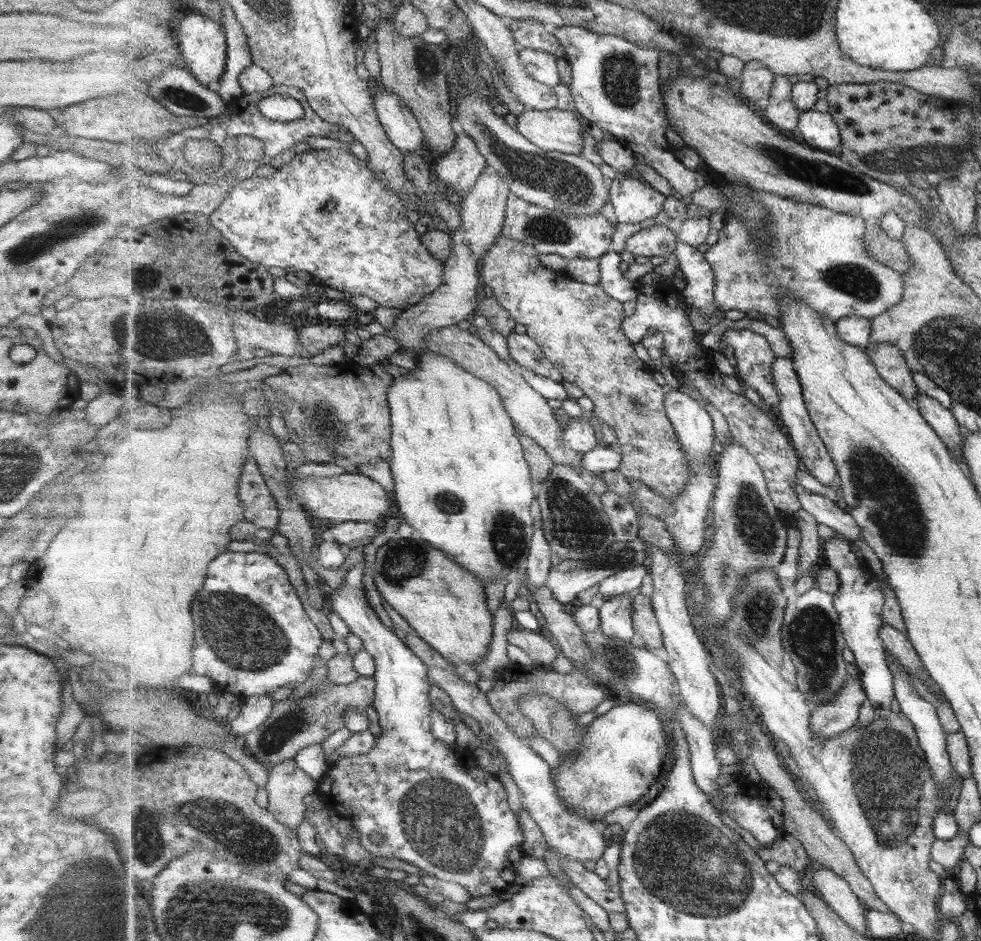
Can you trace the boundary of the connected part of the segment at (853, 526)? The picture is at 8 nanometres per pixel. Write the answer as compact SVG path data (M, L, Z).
M798 483L795 486L795 491L799 493L802 508L813 514L821 524L847 536L851 541L861 539L861 525L846 508L839 508L837 501L833 502L821 494L813 494Z

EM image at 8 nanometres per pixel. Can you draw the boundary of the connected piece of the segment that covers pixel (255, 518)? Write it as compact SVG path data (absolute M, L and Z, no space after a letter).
M251 456L238 483L239 498L245 504L245 518L261 528L277 530L280 510L264 480L257 461Z

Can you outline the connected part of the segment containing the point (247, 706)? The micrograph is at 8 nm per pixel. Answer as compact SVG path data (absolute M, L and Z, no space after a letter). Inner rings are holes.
M272 694L253 695L244 697L241 700L241 713L233 721L227 720L231 726L230 732L237 735L243 735L253 732L256 728L261 727L267 718L274 712L274 700Z

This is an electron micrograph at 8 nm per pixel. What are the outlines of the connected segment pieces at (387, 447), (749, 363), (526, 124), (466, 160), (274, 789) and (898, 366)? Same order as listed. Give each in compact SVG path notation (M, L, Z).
M343 362L331 366L308 363L306 366L291 367L267 377L265 382L275 388L289 440L303 449L307 462L337 464L335 458L339 454L349 459L350 467L354 467L359 464L389 463L391 460L392 420L386 394L394 380L395 377L379 368L379 365L363 367L357 362Z
M747 329L727 330L721 336L721 341L734 350L737 360L736 378L742 385L749 385L759 391L767 401L767 405L771 407L768 412L776 413L781 395L777 391L773 377L773 362L776 354L767 338Z
M555 107L549 110L525 109L516 128L533 144L546 151L581 155L583 136L575 112Z
M463 132L458 134L453 150L437 160L434 174L447 189L461 192L464 197L473 191L479 176L488 169L488 162L477 142Z
M294 759L269 767L268 781L264 786L270 796L269 811L282 824L296 830L308 810L303 800L309 794L317 794L318 783L299 768Z
M870 342L865 349L878 368L879 374L917 406L916 400L920 388L913 378L914 370L909 366L901 350L889 342L881 342L881 344Z

